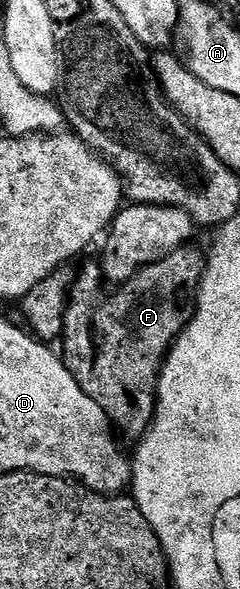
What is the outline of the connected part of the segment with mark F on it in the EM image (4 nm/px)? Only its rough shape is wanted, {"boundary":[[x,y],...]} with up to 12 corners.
{"boundary":[[186,245],[114,295],[77,271],[59,351],[122,436],[193,319],[206,256]]}

